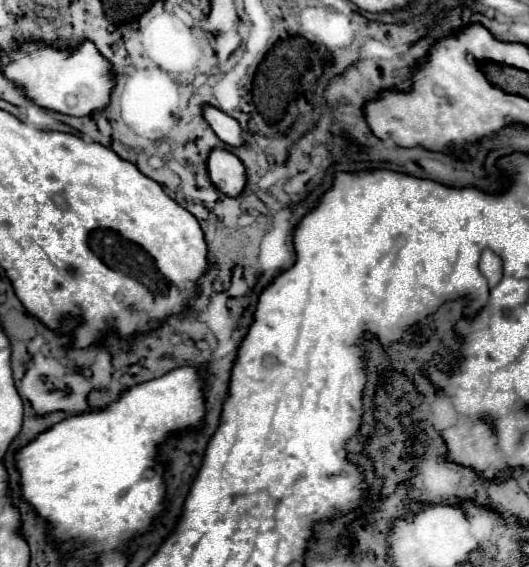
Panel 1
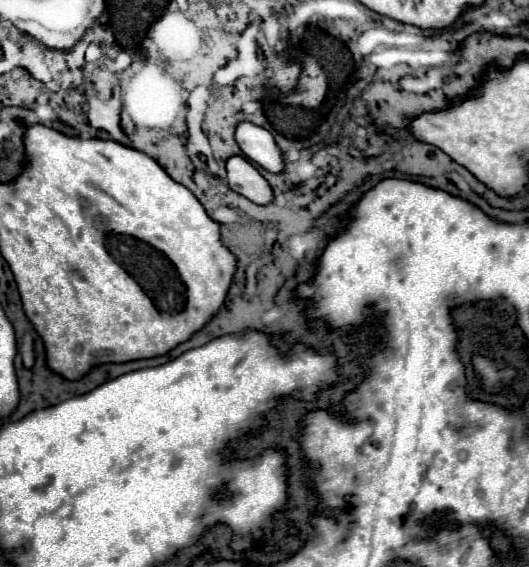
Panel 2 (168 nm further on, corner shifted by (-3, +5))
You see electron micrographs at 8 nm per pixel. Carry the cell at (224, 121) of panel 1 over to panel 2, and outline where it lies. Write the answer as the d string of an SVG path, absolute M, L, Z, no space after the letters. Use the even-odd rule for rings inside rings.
M244 121L236 127L236 141L242 153L250 161L258 163L262 169L270 173L282 173L286 169L282 149L278 147L274 135L268 129Z

